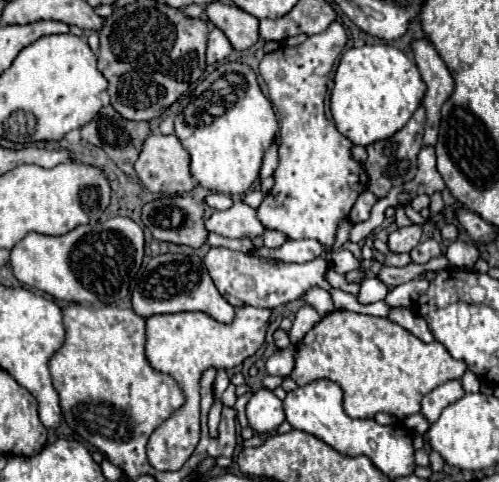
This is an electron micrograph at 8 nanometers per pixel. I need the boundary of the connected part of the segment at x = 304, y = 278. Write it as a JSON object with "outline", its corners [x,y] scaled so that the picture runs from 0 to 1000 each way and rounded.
{"outline":[[[425,512],[413,533],[409,533],[409,550],[421,566],[421,575],[429,579],[433,600],[441,604],[441,612],[469,637],[485,637],[485,633],[505,633],[505,637],[529,637],[529,641],[545,641],[557,633],[569,633],[577,624],[601,620],[609,612],[609,604],[617,604],[621,595],[649,595],[665,608],[665,624],[673,641],[693,641],[693,645],[713,645],[713,649],[733,649],[733,654],[758,654],[758,658],[774,658],[786,637],[770,629],[762,629],[762,641],[754,641],[754,633],[721,633],[713,624],[709,612],[701,608],[681,608],[677,600],[665,600],[653,579],[649,566],[657,558],[657,546],[637,533],[621,546],[565,546],[565,541],[549,541],[549,537],[525,537],[513,529],[489,529],[481,521],[461,521],[449,512]]]}

